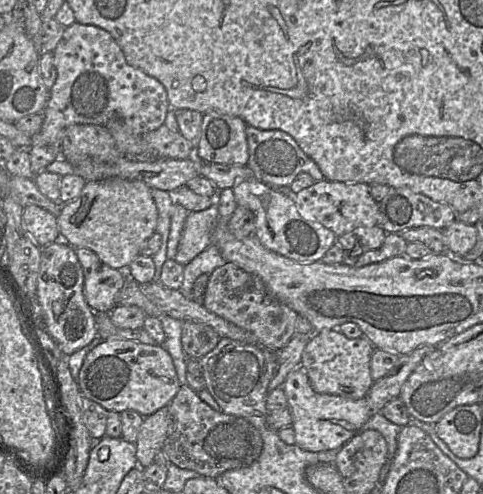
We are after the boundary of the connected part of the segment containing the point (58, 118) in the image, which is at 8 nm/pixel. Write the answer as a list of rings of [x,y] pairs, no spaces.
[[[74,22],[65,28],[63,36],[53,51],[56,80],[42,111],[43,122],[39,132],[32,137],[29,148],[33,174],[45,170],[54,160],[61,157],[64,130],[74,124],[103,125],[113,115],[119,115],[138,134],[145,134],[159,128],[170,110],[167,91],[156,78],[128,64],[125,55],[112,35],[95,25]]]

